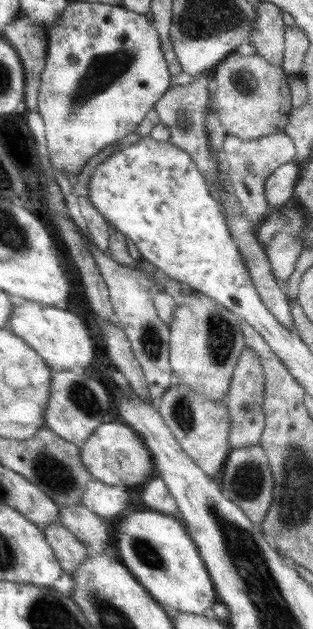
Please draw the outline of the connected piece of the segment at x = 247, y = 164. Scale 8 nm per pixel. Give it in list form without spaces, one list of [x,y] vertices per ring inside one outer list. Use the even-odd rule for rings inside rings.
[[[284,132],[257,138],[256,140],[242,140],[232,134],[224,139],[219,158],[224,164],[229,186],[240,203],[242,212],[250,223],[259,226],[270,211],[270,204],[264,192],[265,180],[280,166],[296,159],[293,140]]]

